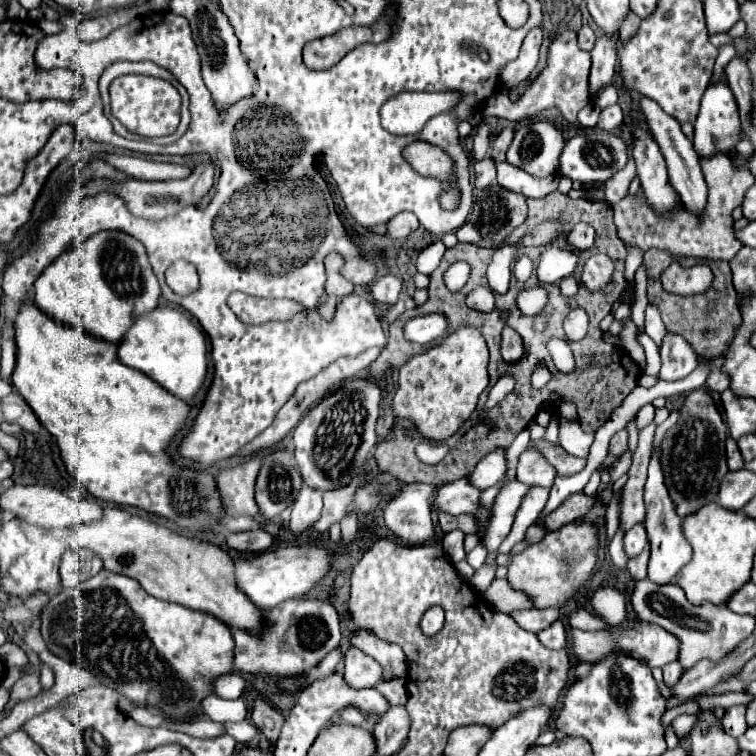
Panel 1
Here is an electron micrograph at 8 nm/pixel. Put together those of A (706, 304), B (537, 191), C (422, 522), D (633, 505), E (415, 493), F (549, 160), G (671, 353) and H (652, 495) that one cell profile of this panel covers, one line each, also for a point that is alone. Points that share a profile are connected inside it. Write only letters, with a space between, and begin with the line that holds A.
A
B
C E
D
F
G
H

